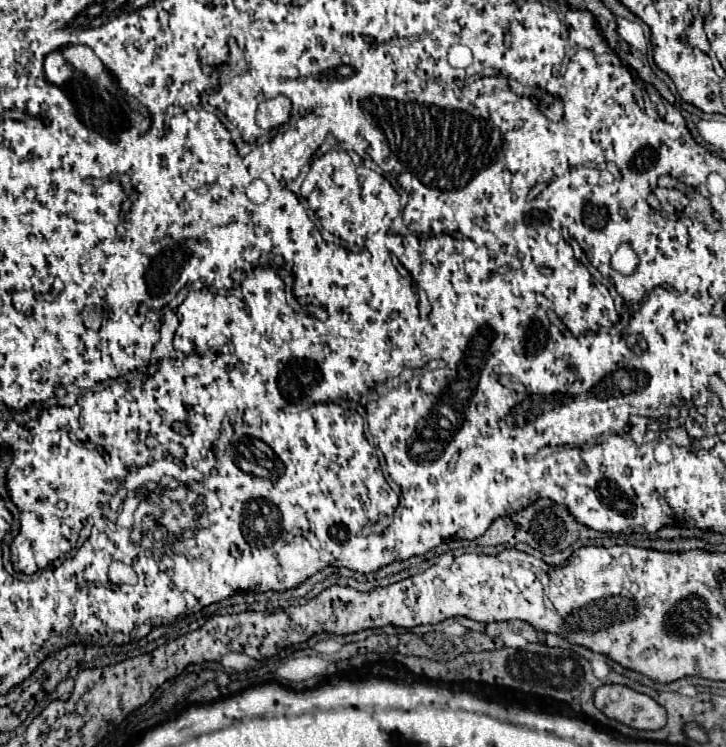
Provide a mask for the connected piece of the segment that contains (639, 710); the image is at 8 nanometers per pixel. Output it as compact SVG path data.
M603 684L595 690L595 706L609 718L631 728L659 730L667 722L665 708L651 696L635 692L621 684Z

